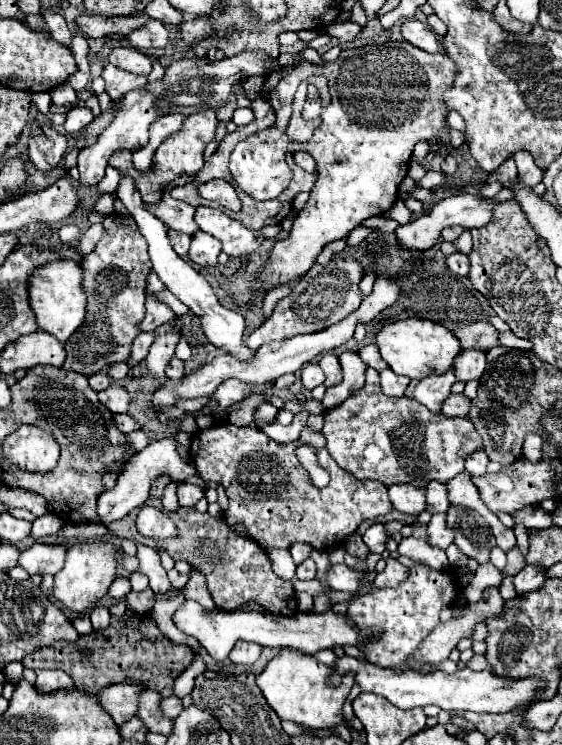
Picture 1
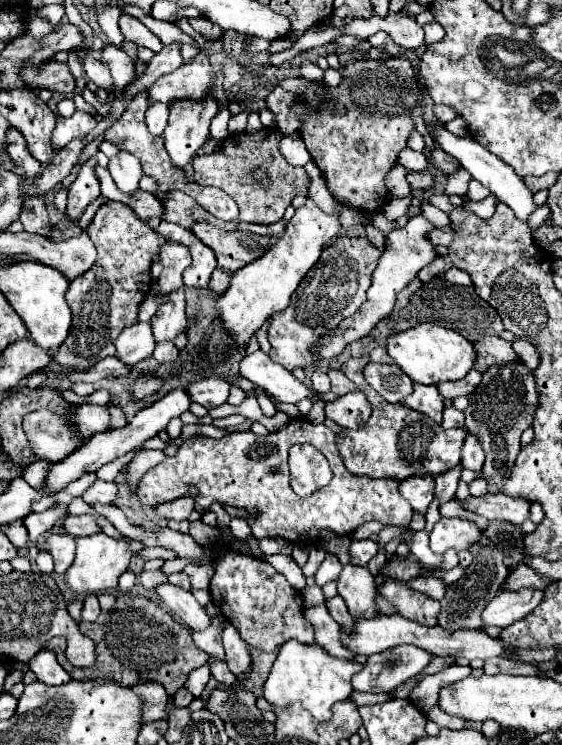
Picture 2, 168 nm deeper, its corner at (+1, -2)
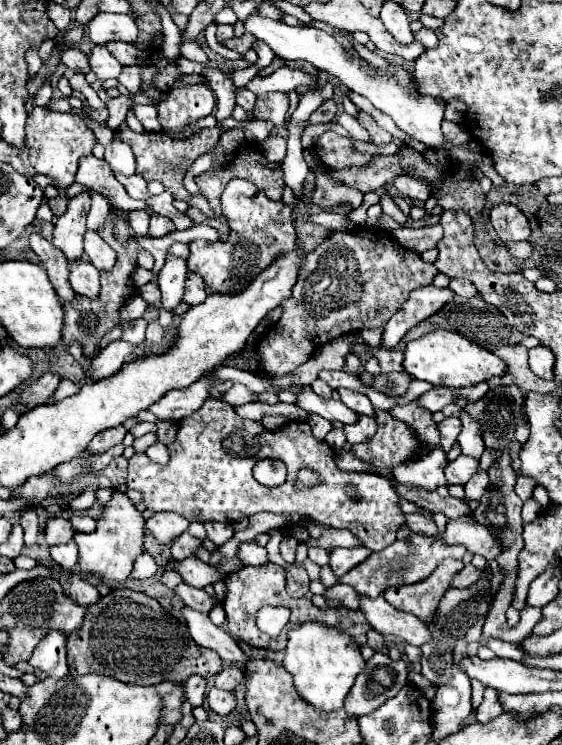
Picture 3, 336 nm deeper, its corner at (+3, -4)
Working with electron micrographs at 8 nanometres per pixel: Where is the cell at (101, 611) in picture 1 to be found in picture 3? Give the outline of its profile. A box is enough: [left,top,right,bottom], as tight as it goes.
[70,574,100,608]

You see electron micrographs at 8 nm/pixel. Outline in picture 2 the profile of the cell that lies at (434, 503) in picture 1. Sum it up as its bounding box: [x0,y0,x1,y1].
[436,464,462,502]

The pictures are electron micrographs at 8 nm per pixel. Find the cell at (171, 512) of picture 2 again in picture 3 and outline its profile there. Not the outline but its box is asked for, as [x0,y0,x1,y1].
[146,512,188,544]

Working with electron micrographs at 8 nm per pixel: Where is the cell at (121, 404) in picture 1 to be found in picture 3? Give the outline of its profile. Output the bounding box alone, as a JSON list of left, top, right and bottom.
[88,426,128,452]

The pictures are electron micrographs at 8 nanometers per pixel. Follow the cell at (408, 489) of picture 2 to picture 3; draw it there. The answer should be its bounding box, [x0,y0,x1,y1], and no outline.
[392,448,448,492]

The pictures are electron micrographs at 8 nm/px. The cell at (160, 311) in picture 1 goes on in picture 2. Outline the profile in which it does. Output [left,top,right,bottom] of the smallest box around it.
[114,322,154,366]

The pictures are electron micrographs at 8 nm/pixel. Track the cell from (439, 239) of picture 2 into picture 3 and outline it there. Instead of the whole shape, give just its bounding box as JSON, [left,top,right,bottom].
[394,224,442,254]

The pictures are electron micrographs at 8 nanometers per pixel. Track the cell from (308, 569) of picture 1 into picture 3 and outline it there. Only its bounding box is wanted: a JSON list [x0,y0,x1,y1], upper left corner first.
[308,548,330,566]

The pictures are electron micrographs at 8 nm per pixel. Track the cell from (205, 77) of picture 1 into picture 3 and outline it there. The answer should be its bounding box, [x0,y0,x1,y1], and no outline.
[52,192,90,260]

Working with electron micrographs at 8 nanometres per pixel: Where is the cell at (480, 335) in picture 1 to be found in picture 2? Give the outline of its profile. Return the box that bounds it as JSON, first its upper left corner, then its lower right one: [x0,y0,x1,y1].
[474,336,520,374]

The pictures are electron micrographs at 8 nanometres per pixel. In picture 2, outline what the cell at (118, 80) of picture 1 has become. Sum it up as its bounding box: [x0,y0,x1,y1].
[82,52,114,90]

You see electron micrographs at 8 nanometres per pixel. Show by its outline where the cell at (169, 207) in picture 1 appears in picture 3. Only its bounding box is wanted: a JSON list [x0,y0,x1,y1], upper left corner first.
[76,154,146,212]

